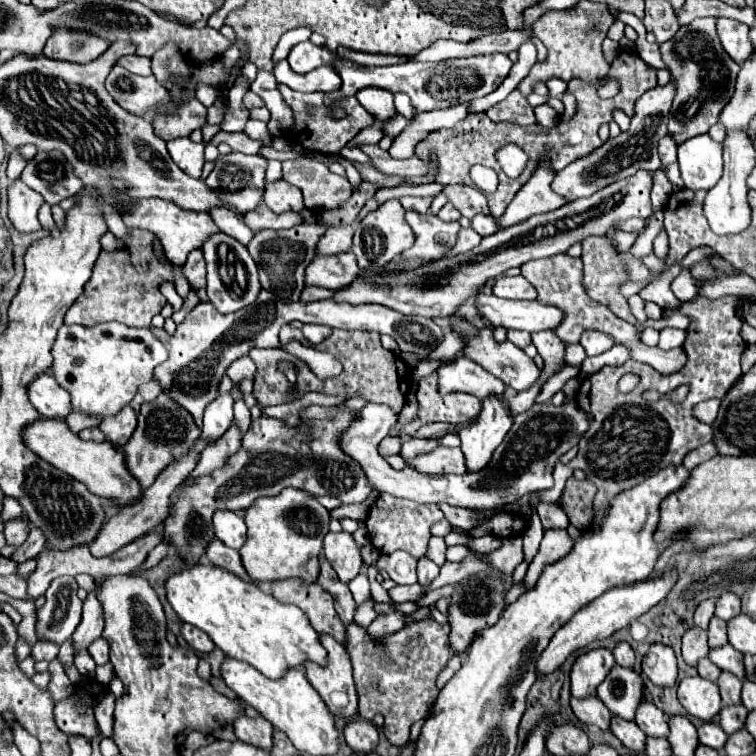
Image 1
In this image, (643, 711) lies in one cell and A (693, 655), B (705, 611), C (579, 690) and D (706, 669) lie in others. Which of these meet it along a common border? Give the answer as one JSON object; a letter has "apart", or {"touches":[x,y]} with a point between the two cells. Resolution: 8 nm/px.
{"A":"apart","B":"apart","C":"apart","D":"apart"}

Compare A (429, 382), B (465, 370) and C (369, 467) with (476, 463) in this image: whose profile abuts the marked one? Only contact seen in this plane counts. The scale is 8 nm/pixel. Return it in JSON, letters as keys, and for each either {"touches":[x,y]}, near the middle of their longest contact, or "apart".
{"A":{"touches":[479,411]},"B":{"touches":[493,396]},"C":{"touches":[494,450]}}

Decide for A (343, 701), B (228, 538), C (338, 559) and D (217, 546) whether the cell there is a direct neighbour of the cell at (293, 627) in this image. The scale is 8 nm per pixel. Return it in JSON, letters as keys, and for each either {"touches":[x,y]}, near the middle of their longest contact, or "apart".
{"A":{"touches":[326,655]},"B":"apart","C":"apart","D":{"touches":[230,572]}}

